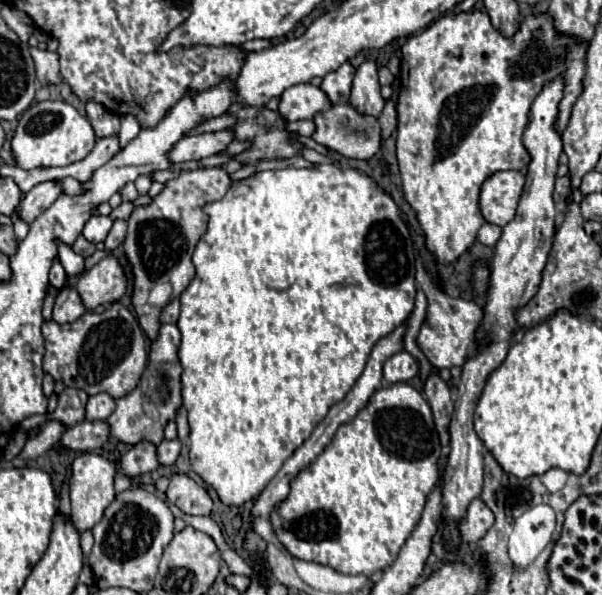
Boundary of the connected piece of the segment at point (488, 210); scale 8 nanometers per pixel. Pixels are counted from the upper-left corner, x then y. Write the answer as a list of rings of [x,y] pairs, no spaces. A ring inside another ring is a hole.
[[[497,171],[487,177],[479,193],[479,209],[483,219],[505,227],[515,217],[523,185],[525,175],[521,171]]]

